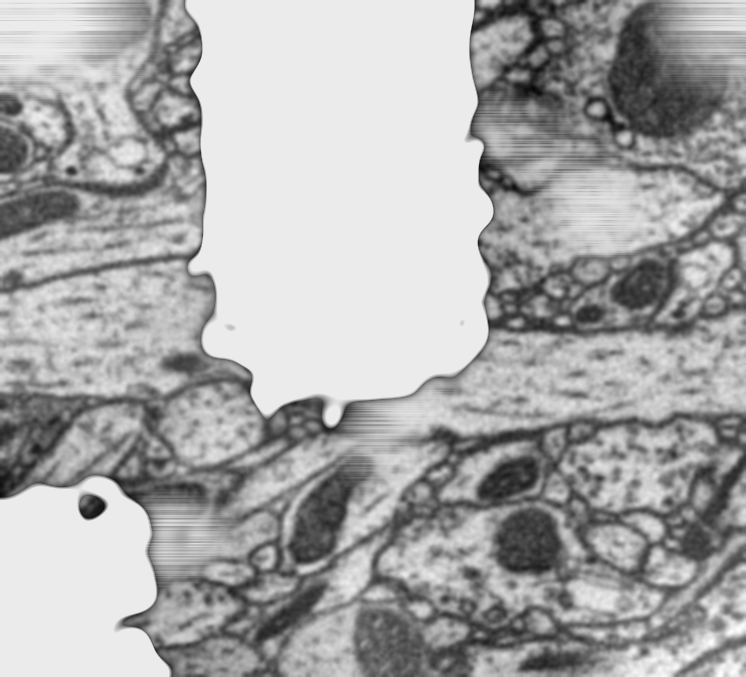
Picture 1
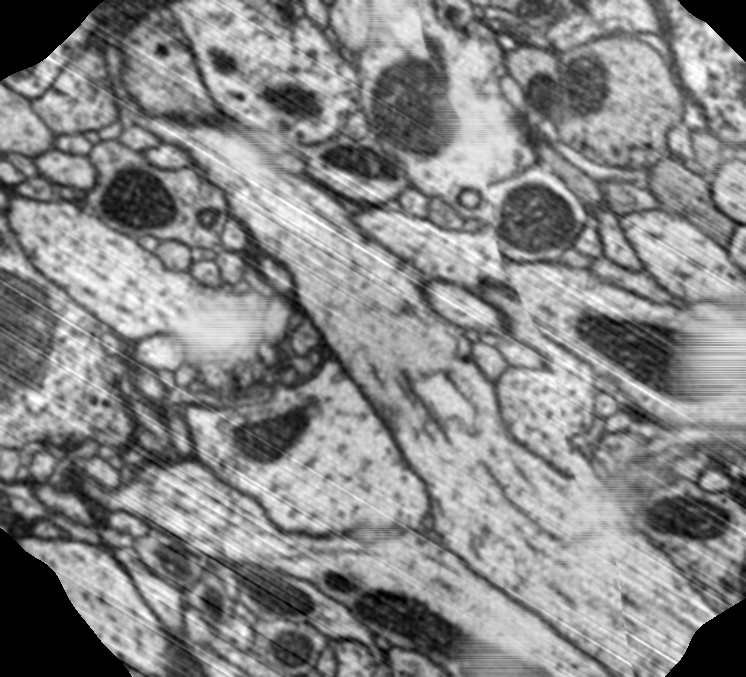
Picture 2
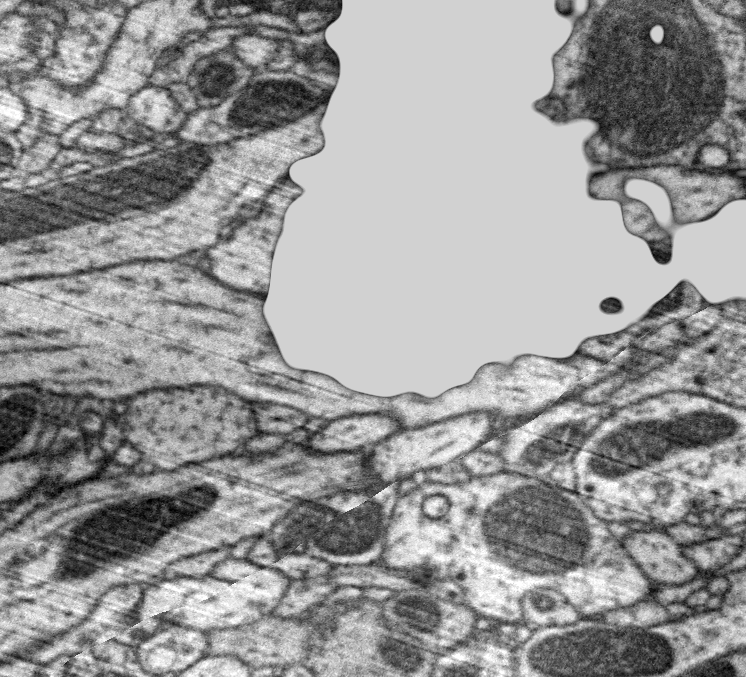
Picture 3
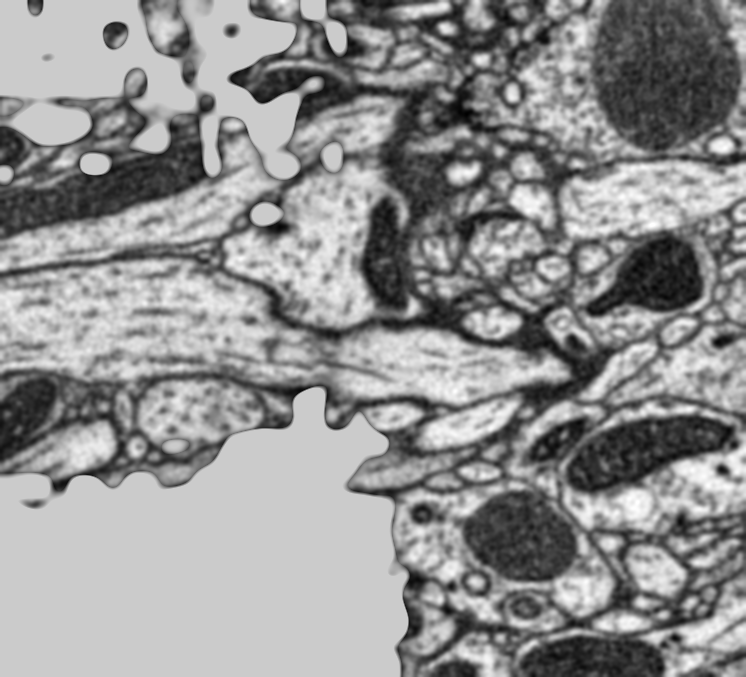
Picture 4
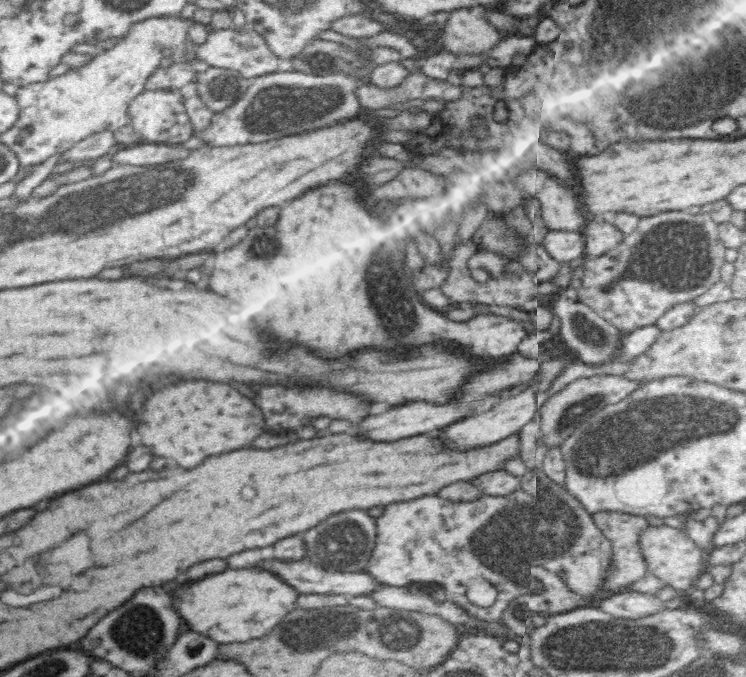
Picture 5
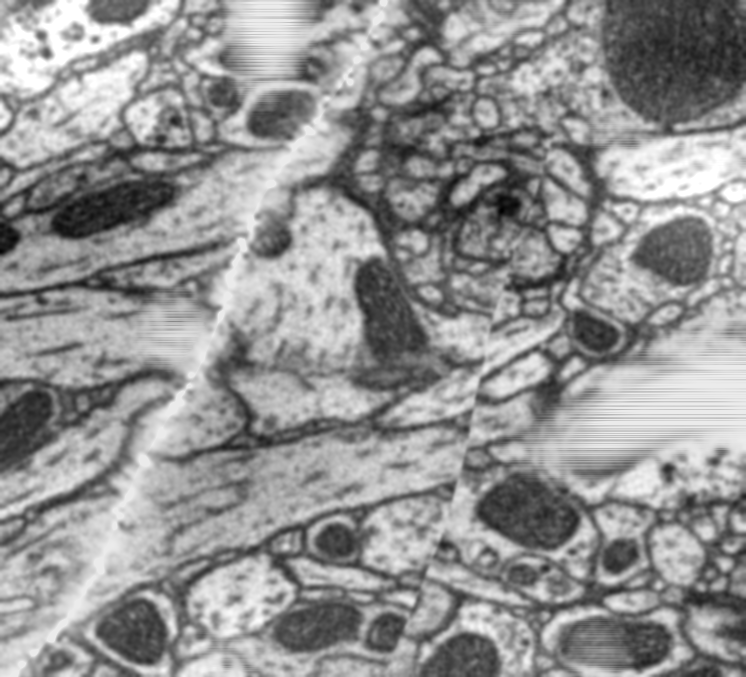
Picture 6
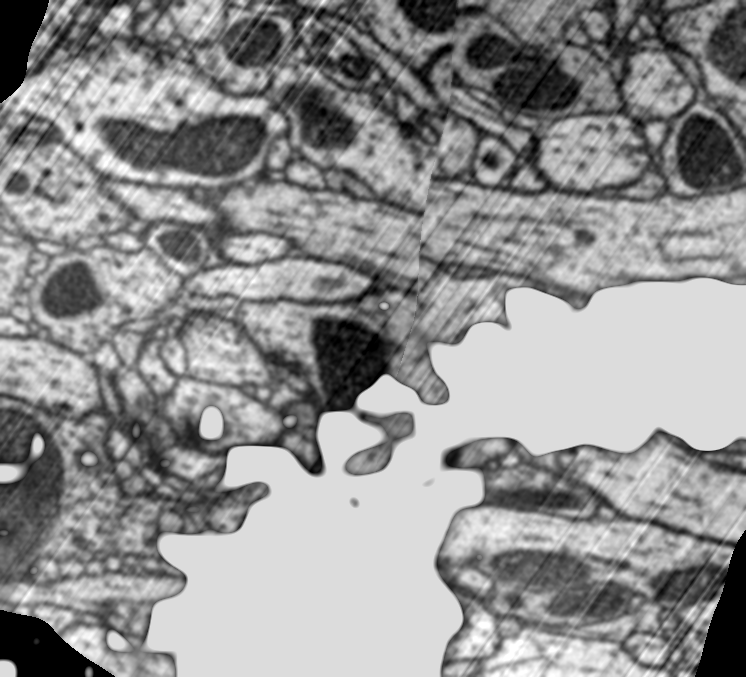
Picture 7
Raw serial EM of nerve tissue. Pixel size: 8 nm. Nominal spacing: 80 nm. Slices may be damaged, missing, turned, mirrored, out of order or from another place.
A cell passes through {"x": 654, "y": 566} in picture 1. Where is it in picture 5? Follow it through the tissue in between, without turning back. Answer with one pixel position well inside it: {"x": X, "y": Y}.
{"x": 731, "y": 532}

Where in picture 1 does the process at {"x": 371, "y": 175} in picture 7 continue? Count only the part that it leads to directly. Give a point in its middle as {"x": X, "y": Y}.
{"x": 524, "y": 555}

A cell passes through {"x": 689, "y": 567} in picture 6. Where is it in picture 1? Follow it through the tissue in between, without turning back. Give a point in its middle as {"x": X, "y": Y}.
{"x": 623, "y": 547}

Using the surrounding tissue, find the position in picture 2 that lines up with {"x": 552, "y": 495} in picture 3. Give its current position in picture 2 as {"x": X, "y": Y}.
{"x": 380, "y": 124}

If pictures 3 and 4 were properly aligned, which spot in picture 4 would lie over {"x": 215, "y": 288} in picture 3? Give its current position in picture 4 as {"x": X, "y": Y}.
{"x": 229, "y": 280}

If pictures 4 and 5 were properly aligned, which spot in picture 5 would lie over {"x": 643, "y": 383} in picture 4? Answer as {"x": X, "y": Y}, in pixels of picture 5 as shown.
{"x": 652, "y": 365}

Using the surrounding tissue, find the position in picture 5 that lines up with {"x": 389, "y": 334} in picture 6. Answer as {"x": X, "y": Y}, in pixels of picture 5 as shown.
{"x": 395, "y": 336}

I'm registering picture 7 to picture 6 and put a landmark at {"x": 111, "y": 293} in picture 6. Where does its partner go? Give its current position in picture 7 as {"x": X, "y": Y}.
{"x": 578, "y": 488}

